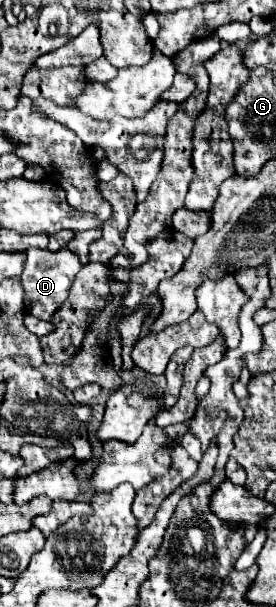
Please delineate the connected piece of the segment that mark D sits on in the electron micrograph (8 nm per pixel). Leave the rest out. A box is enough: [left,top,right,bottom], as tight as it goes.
[22,248,82,320]

